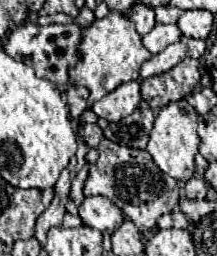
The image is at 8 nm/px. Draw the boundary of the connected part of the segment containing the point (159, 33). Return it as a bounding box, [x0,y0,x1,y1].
[143,23,181,53]

